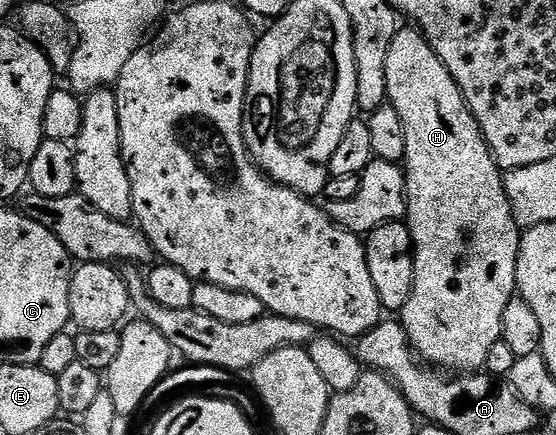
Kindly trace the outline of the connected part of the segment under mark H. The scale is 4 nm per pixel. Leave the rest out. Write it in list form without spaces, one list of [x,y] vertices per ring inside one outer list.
[[[399,27],[394,40],[388,46],[386,81],[388,82],[386,98],[389,107],[396,110],[396,114],[400,116],[400,122],[404,124],[404,150],[406,151],[406,159],[404,161],[404,171],[406,173],[406,214],[404,223],[410,229],[410,237],[414,243],[414,285],[412,286],[412,294],[400,313],[402,331],[406,333],[406,339],[411,349],[427,365],[433,366],[438,370],[455,368],[453,371],[458,374],[474,374],[479,370],[485,369],[488,350],[492,350],[492,346],[496,346],[496,342],[502,338],[504,306],[508,306],[508,302],[515,299],[518,287],[518,283],[516,282],[516,262],[518,261],[520,232],[514,223],[514,215],[506,197],[504,176],[498,165],[494,163],[490,148],[486,144],[486,139],[483,138],[482,132],[474,120],[474,115],[468,110],[468,106],[462,97],[462,92],[456,86],[452,74],[448,74],[444,62],[440,62],[440,58],[432,50],[432,46],[428,41],[422,37],[417,27]]]

